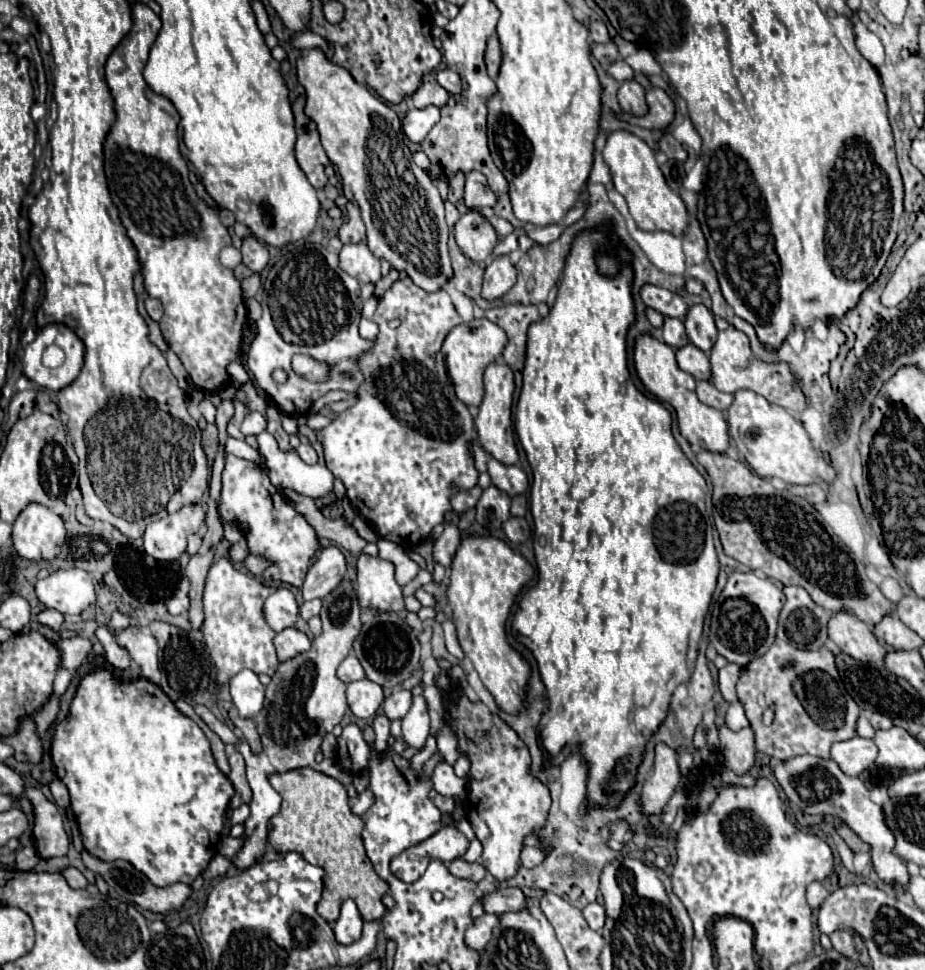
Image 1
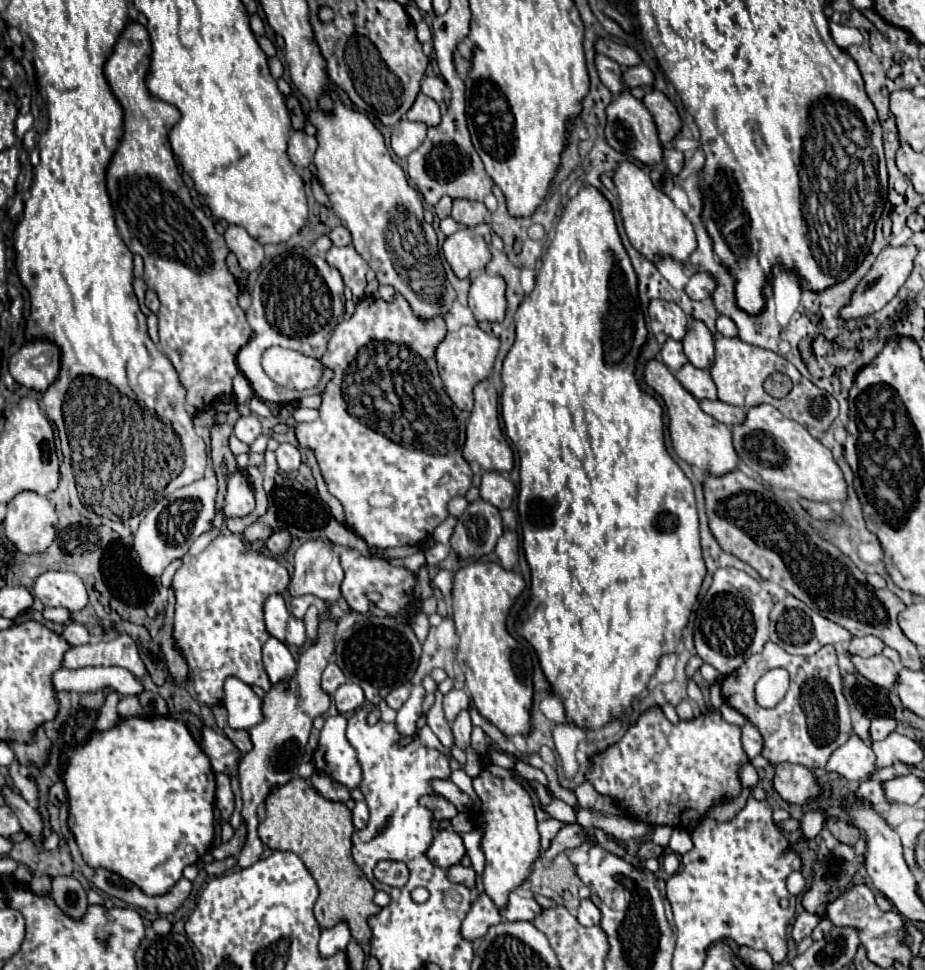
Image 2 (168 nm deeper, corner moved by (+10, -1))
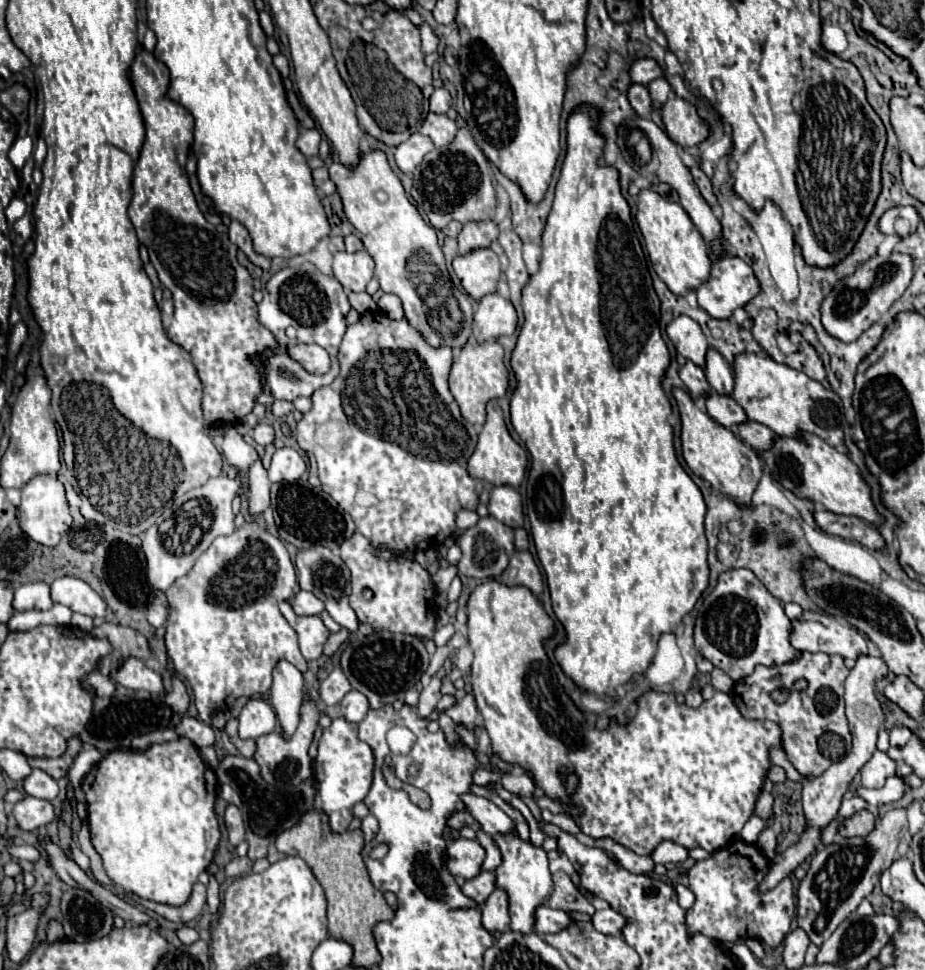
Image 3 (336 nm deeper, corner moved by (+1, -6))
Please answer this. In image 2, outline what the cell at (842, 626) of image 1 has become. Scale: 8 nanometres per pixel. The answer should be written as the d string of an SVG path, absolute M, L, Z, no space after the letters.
M847 653L853 661L855 669L867 677L871 683L879 687L891 687L897 681L897 667L885 657L885 655L873 655L873 657L859 657Z

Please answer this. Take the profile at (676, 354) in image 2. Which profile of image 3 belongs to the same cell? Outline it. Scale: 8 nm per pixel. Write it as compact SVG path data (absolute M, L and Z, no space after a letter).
M686 362L686 366L680 368L680 378L682 378L682 382L686 384L686 388L690 390L690 394L694 398L698 398L698 396L706 398L710 394L710 384L708 384L708 380L704 376L704 370L698 368L696 364Z

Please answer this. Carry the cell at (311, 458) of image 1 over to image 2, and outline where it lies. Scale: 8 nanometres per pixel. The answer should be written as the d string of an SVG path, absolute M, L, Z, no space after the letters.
M281 443L277 447L277 463L281 471L297 471L301 465L301 451L291 443Z

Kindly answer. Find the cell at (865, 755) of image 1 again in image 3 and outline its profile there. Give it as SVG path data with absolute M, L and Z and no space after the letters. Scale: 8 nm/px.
M876 750L874 756L860 770L862 786L866 786L866 788L882 788L886 778L890 778L894 774L896 774L896 762L890 760L890 756L880 750Z

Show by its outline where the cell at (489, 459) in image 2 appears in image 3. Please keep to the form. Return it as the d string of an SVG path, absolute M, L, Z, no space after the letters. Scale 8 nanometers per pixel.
M490 400L488 406L486 406L486 412L488 412L488 420L478 436L478 444L476 444L476 450L474 454L470 456L468 460L468 472L472 478L478 478L478 480L486 480L494 486L498 484L510 484L512 488L518 488L524 474L526 474L526 466L528 466L528 456L526 456L526 450L512 440L508 428L506 428L506 422L504 422L504 414L502 414L502 408L498 406L498 400Z

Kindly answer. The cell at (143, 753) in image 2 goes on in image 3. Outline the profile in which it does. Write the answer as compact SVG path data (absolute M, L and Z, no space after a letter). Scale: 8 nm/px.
M180 738L178 742L154 744L146 752L110 752L86 774L82 790L86 792L92 844L102 856L110 880L124 892L132 892L144 900L170 906L186 904L200 872L210 866L220 840L220 828L214 814L218 780L200 758L194 744L188 738Z

